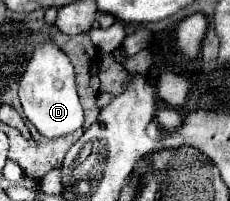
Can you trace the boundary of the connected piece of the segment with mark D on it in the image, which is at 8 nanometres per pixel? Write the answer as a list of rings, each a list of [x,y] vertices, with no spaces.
[[[52,42],[38,46],[30,58],[30,64],[20,80],[20,102],[26,118],[38,128],[38,132],[46,138],[60,138],[64,134],[76,132],[82,128],[84,112],[78,102],[72,64],[66,54],[62,54]]]

